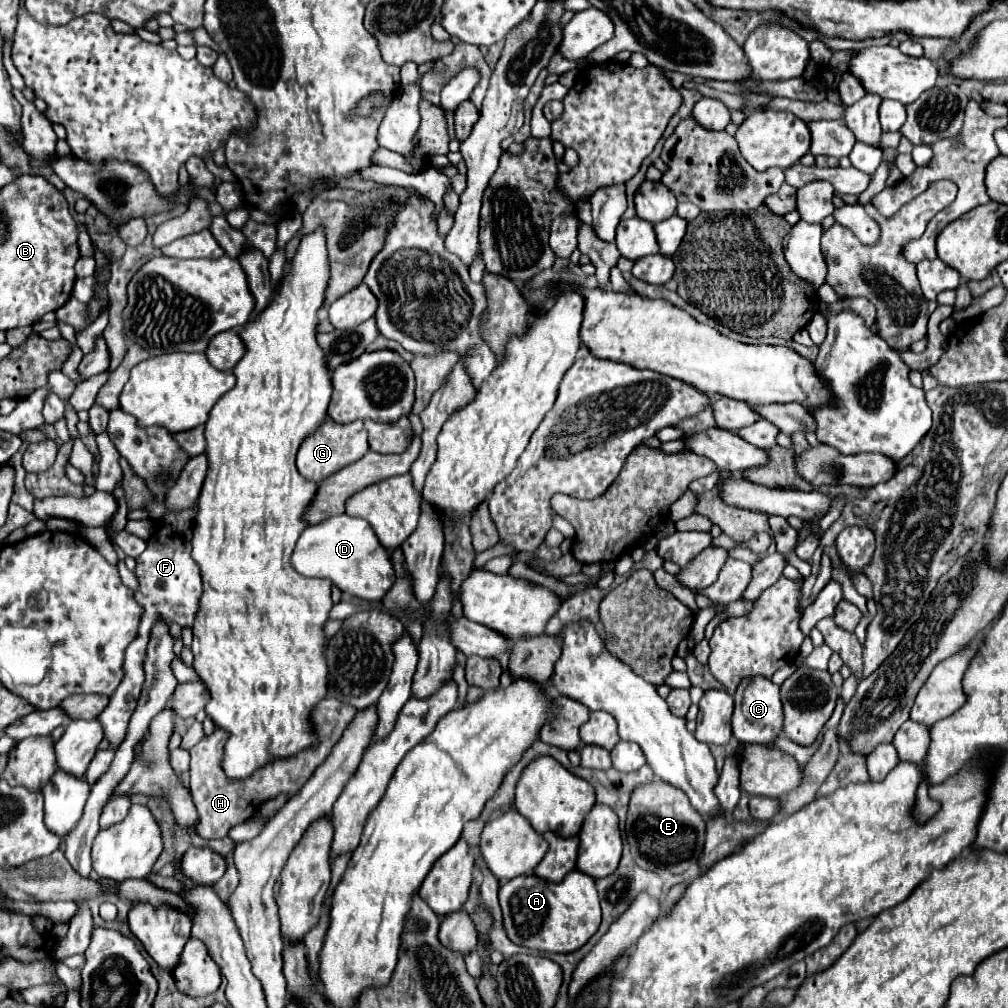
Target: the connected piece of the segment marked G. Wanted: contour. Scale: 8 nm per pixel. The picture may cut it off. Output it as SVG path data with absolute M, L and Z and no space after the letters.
M326 418L324 424L316 432L308 434L308 438L304 438L304 442L300 444L296 466L298 466L298 472L306 480L314 480L316 484L320 484L324 478L332 476L334 472L360 460L368 450L370 448L368 448L366 430L364 430L362 420L354 420L350 424L336 424L332 418Z

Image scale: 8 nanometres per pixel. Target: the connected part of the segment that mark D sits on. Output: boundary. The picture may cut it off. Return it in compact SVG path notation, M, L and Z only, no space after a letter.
M348 514L332 516L320 524L308 526L296 542L292 566L302 576L328 578L344 594L370 602L380 602L392 588L392 578L396 578L392 574L392 562L388 562L388 550L384 550L380 542L376 542L376 534L370 524Z

